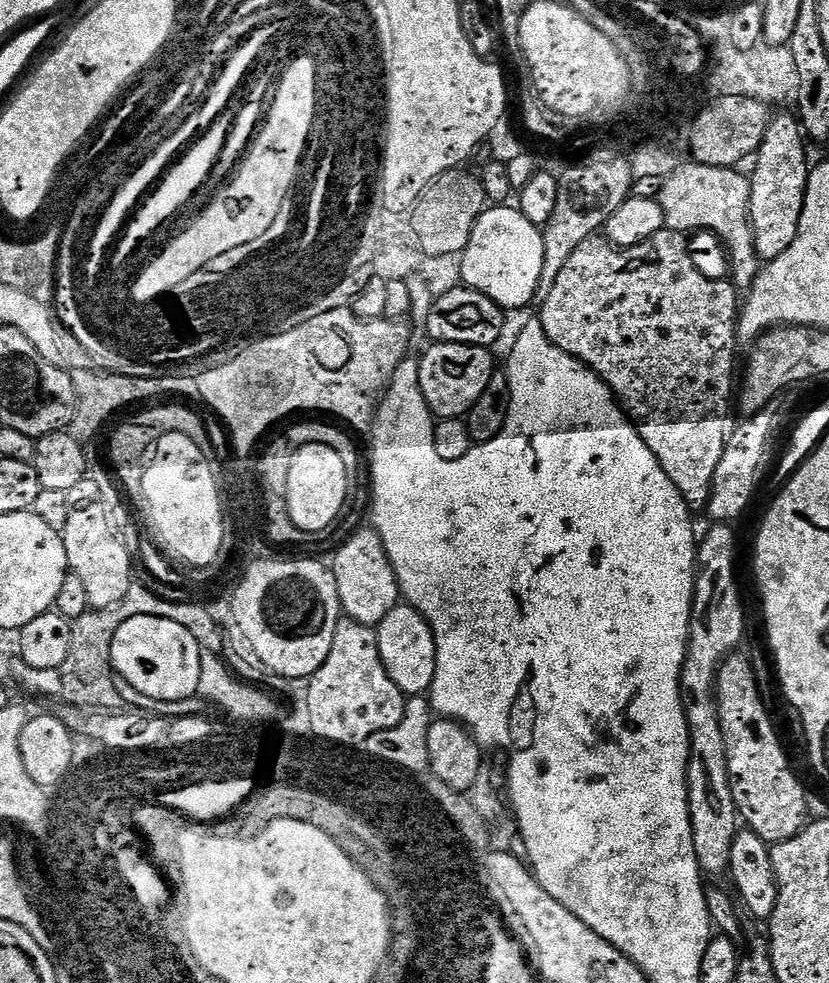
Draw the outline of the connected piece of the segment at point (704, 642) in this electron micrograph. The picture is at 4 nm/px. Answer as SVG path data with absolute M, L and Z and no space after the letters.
M713 523L708 533L703 533L698 544L696 589L692 595L692 621L688 631L688 653L680 675L680 693L688 723L688 809L694 838L694 854L705 877L725 875L730 862L730 846L738 831L738 813L730 786L730 774L726 762L726 742L722 738L722 722L718 718L716 679L727 656L733 655L744 640L744 604L740 601L741 585L738 583L738 555L736 536L727 523Z

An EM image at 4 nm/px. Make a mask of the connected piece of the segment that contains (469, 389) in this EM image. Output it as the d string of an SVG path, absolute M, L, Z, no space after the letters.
M465 344L431 345L424 352L424 357L418 360L418 375L420 389L424 400L428 403L433 417L440 420L455 420L467 417L468 411L482 398L486 386L491 382L494 369L492 369L492 352L487 348L475 348Z

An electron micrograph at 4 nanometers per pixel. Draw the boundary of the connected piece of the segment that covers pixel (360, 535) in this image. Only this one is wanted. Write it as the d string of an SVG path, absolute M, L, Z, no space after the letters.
M371 527L356 532L330 560L334 582L338 586L343 615L354 622L379 626L382 618L401 603L400 583L382 538Z

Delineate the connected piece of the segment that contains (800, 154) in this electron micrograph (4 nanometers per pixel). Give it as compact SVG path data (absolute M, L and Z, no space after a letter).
M788 112L773 115L766 134L754 157L756 169L750 172L750 210L752 237L756 255L761 261L777 260L794 242L798 226L802 222L804 199L808 189L808 152L804 149L806 137L800 121Z

